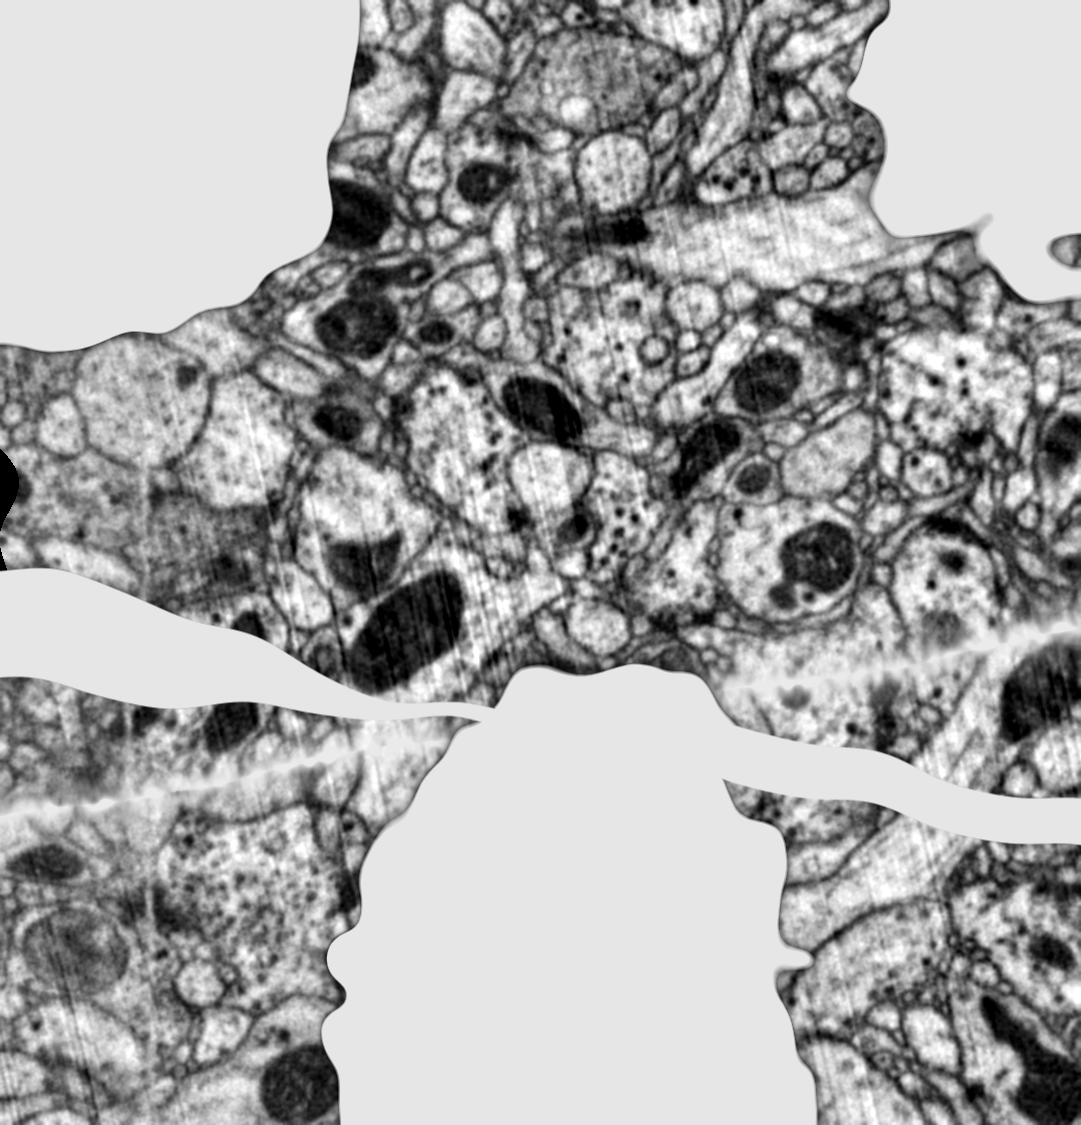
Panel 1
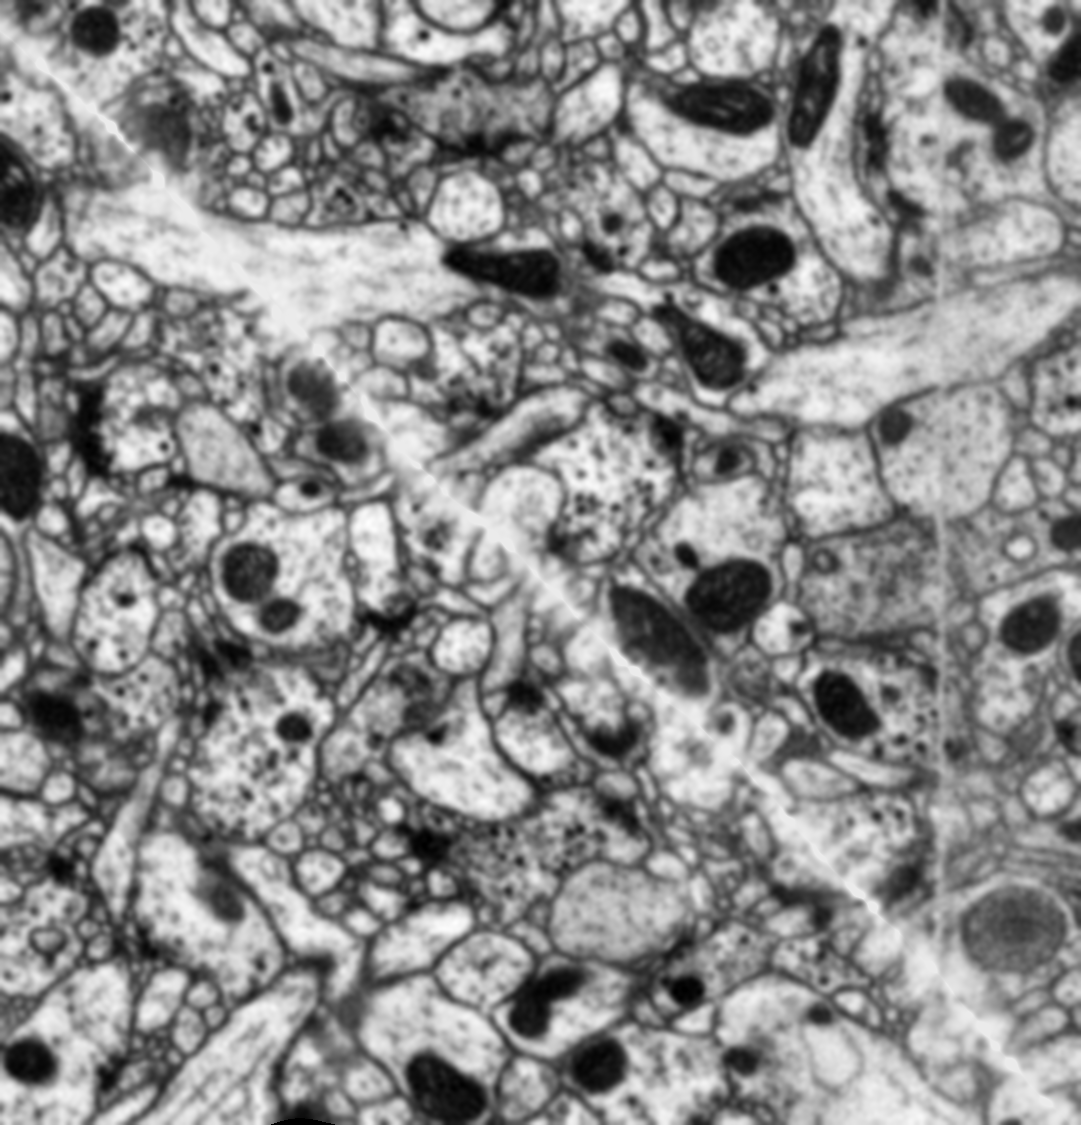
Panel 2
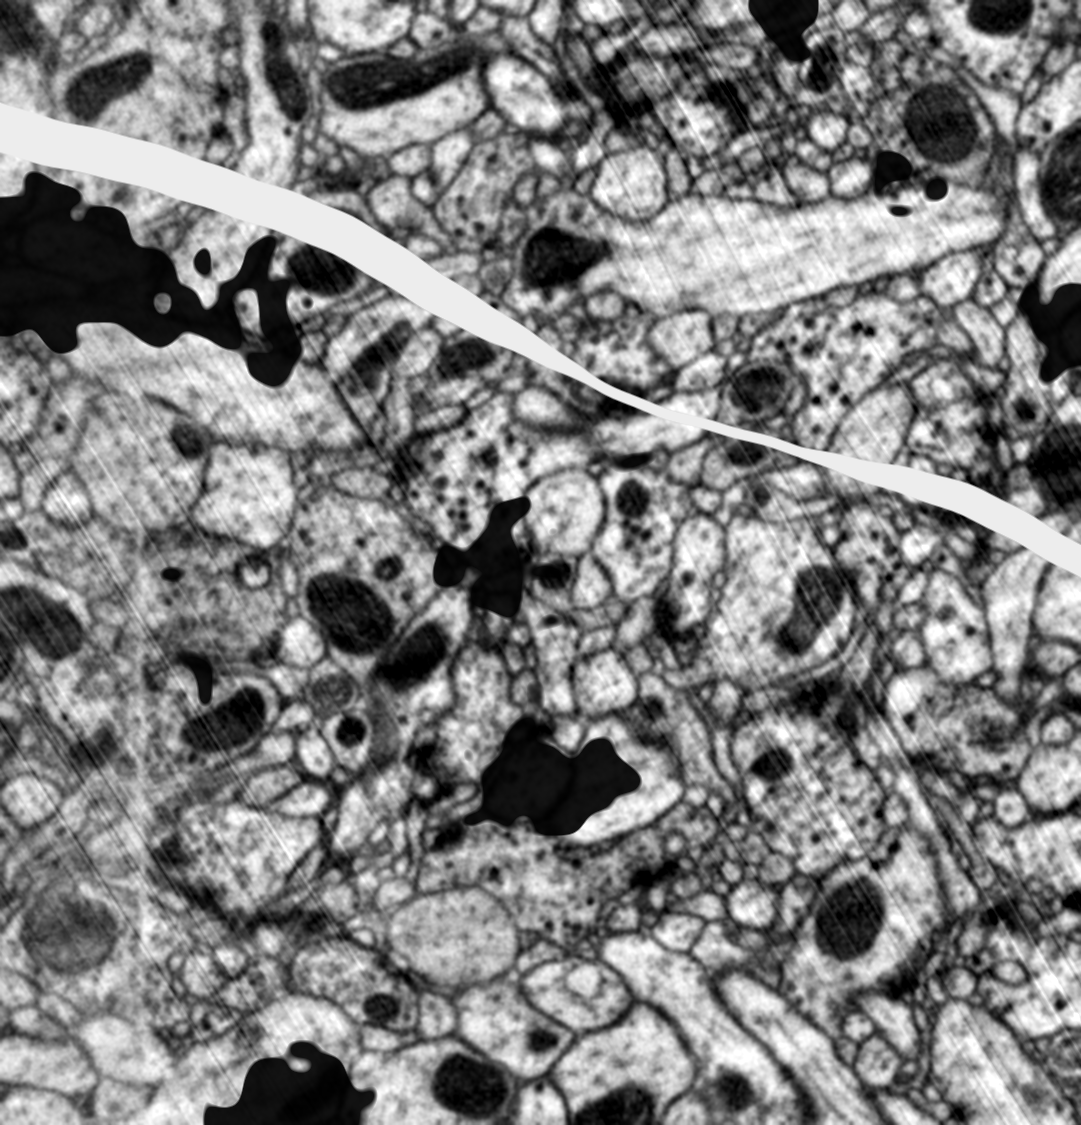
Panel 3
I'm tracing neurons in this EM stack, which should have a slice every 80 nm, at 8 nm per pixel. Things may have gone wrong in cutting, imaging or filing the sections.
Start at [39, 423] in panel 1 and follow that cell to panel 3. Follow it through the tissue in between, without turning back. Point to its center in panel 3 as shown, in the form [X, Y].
[66, 500]

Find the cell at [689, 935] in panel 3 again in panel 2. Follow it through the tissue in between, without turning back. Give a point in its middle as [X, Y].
[386, 903]

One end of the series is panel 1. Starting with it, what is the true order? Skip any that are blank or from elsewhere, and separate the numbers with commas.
1, 2, 3

